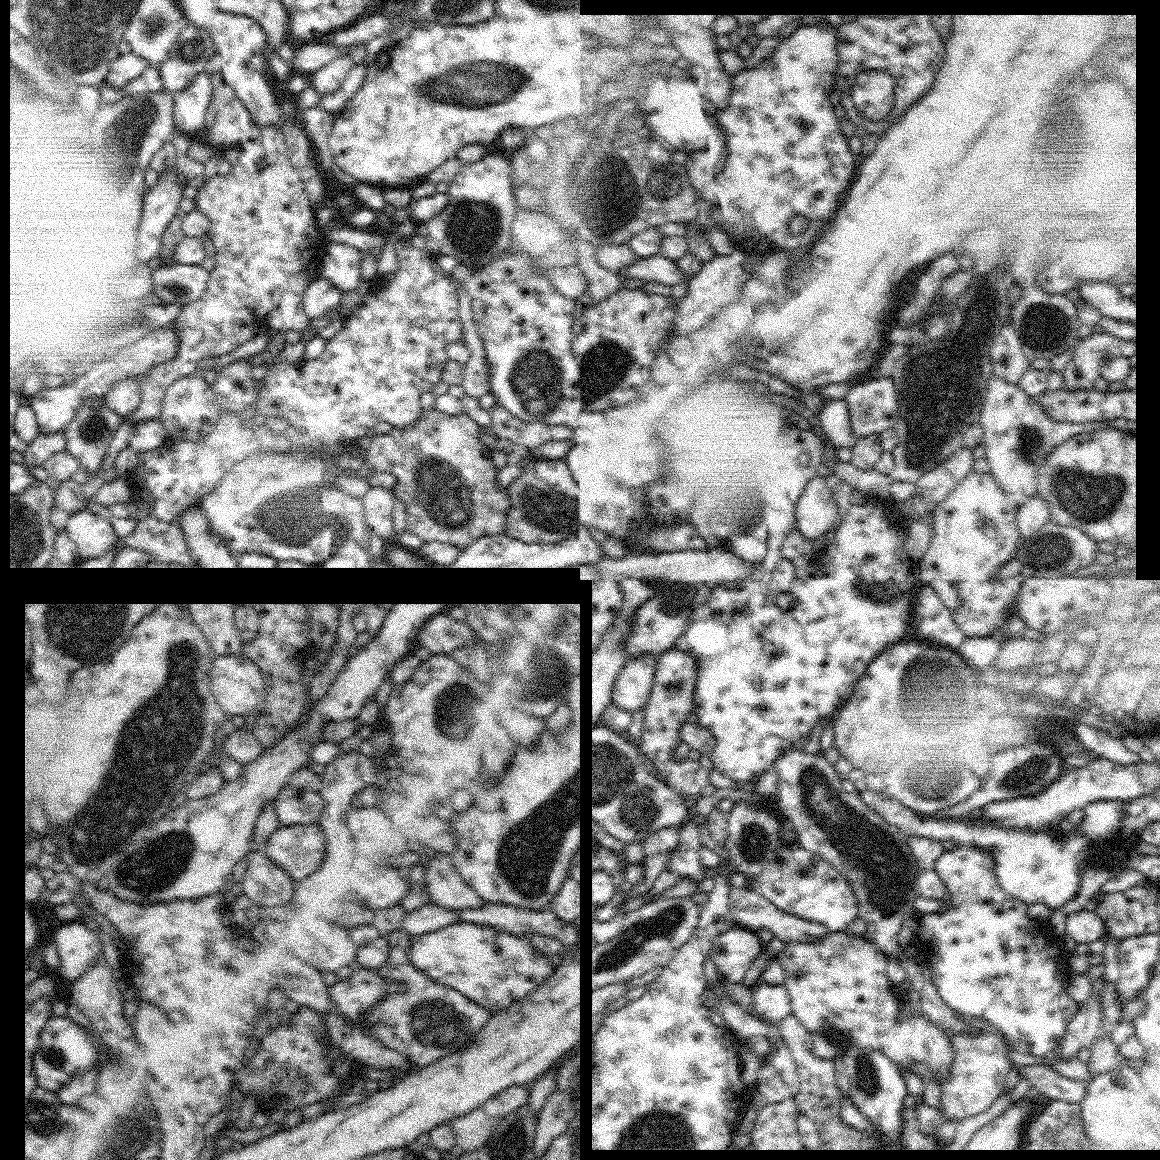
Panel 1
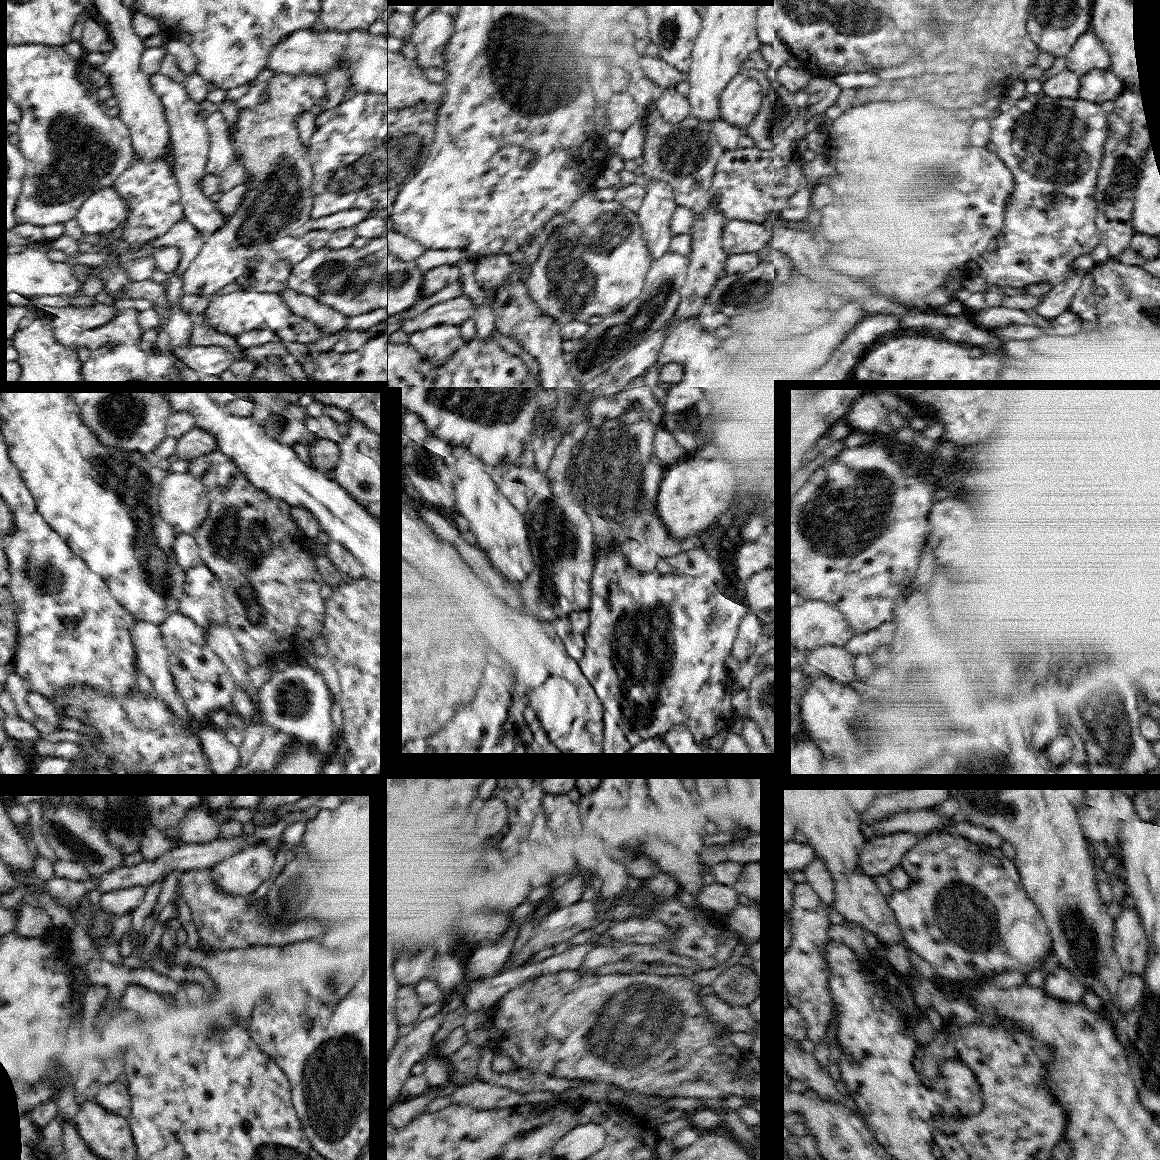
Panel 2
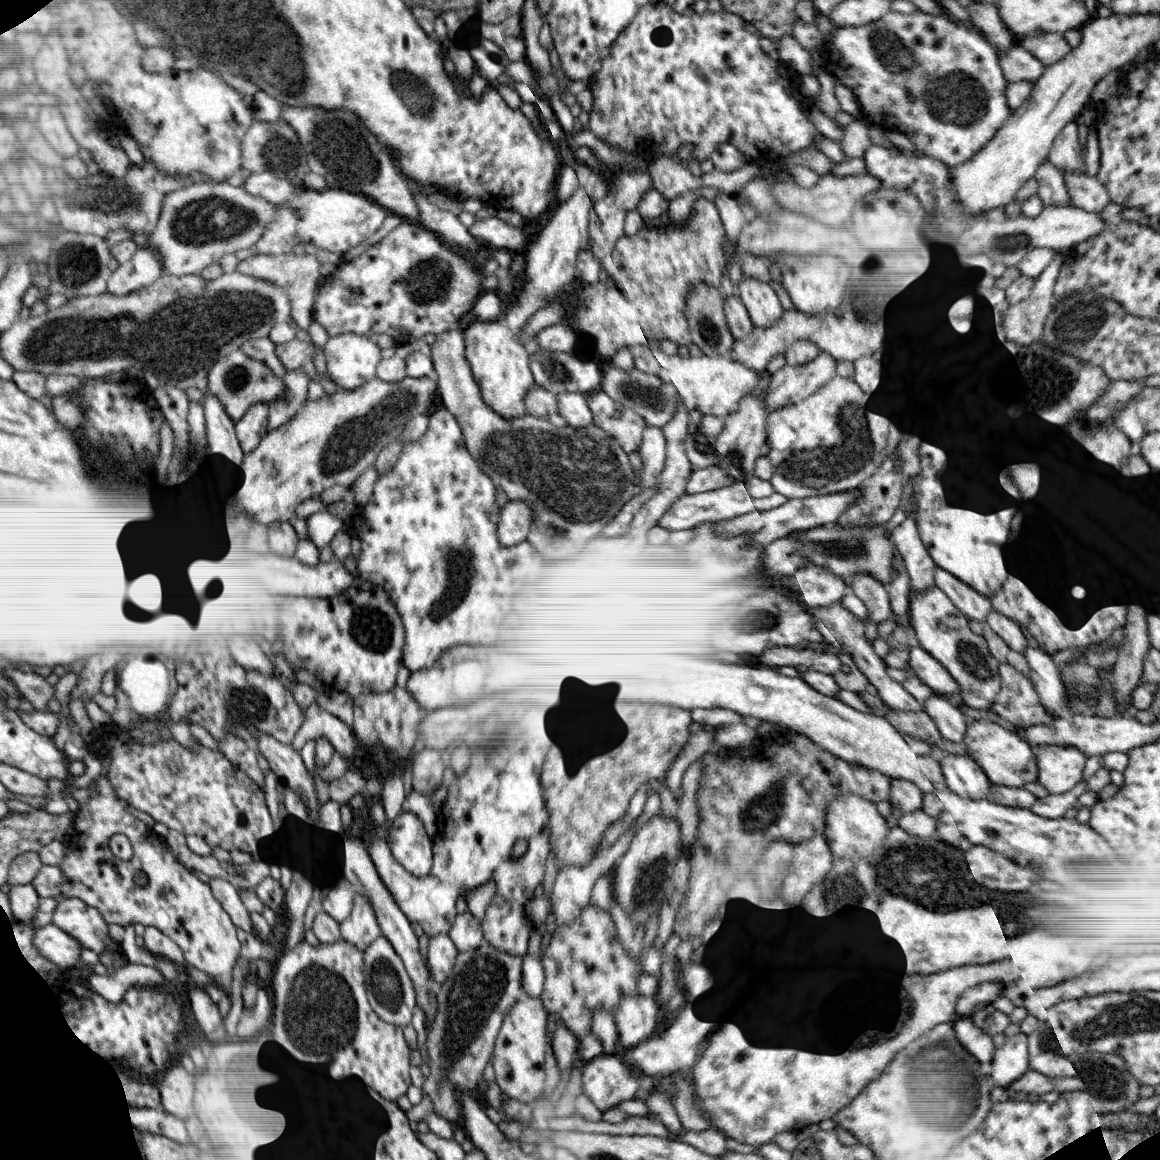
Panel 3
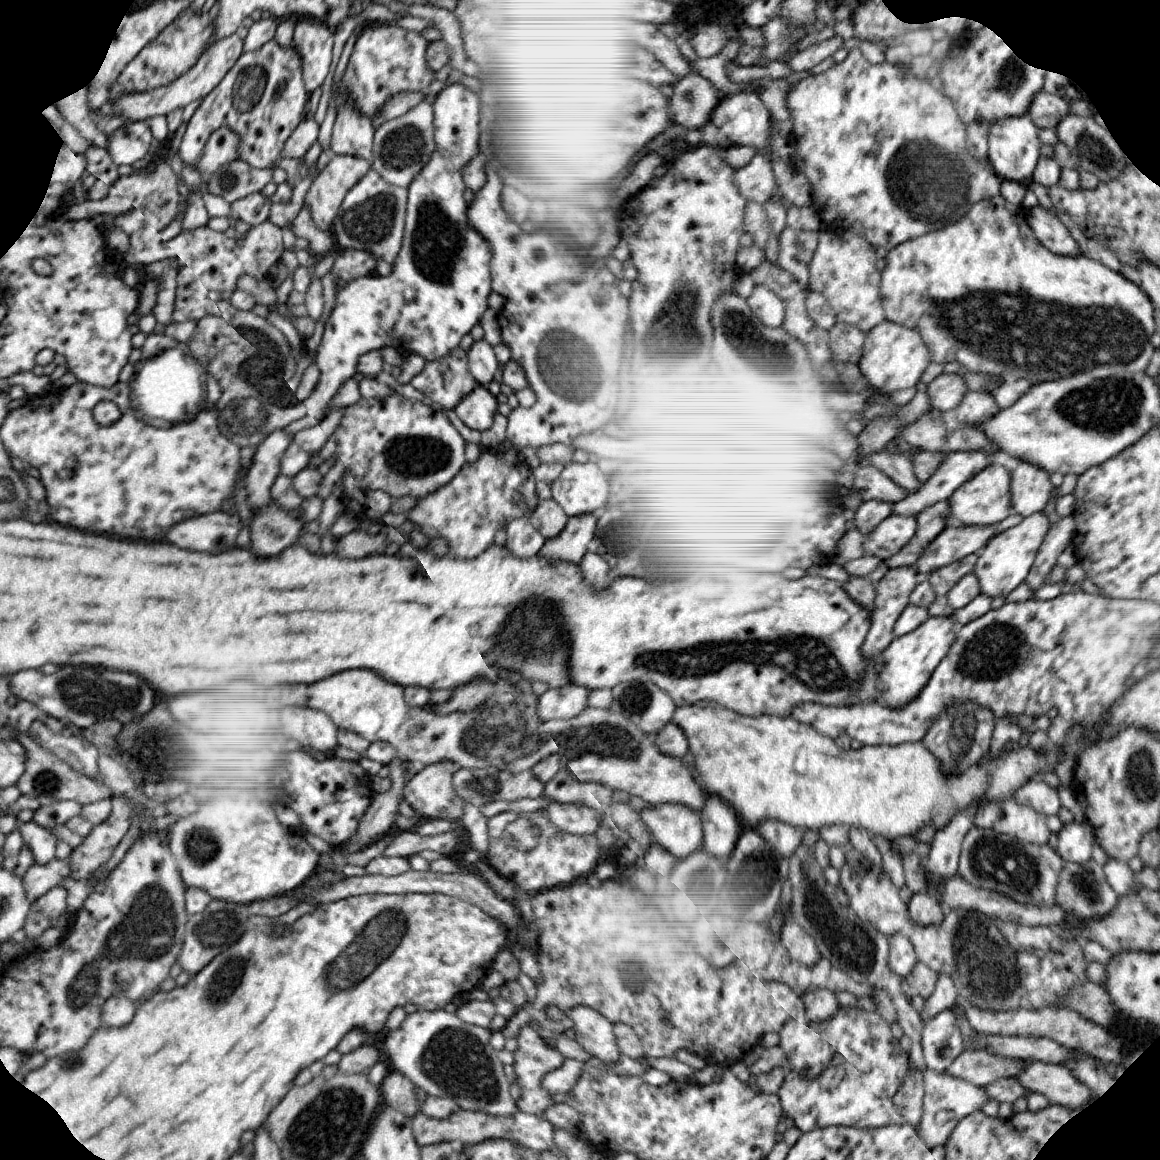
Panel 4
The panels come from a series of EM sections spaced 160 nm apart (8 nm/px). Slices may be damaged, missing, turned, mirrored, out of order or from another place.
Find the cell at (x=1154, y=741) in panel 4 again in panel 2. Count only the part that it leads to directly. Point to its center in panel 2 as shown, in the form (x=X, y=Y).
(x=353, y=0)

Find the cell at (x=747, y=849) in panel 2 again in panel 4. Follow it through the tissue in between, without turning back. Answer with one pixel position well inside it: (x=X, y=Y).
(x=440, y=285)

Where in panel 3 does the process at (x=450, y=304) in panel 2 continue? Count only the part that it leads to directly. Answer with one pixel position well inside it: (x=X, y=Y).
(x=871, y=591)

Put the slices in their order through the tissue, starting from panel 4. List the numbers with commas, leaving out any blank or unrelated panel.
4, 1, 3, 2

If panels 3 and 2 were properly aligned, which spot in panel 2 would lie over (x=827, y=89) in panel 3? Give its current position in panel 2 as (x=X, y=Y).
(x=851, y=82)

